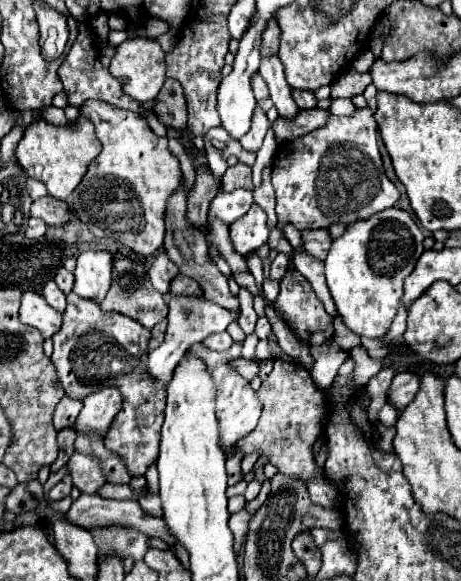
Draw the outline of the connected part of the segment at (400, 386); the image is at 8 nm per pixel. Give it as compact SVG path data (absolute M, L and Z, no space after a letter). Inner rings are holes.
M400 372L392 380L388 398L396 408L404 408L406 404L410 404L410 400L414 400L418 388L420 388L420 376L416 372Z

